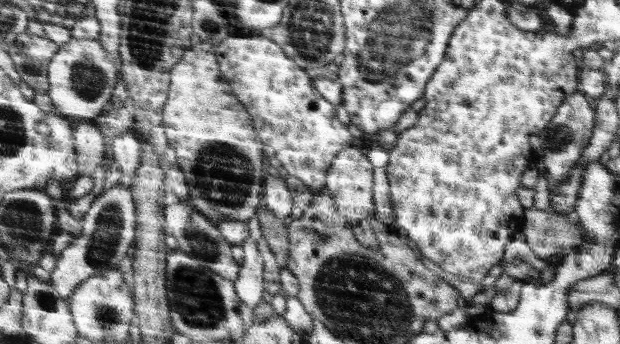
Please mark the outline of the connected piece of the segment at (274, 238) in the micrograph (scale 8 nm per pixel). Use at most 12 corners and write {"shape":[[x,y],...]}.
{"shape":[[259,206],[261,234],[281,269],[287,269],[288,230]]}

